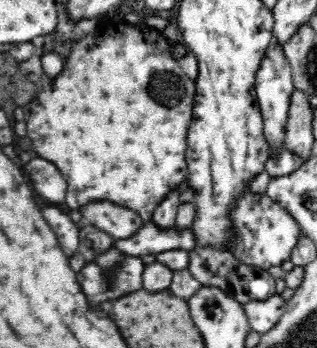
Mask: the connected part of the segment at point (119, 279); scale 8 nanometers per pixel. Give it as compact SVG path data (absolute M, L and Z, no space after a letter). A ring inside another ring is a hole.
M113 243L87 263L85 269L77 273L77 279L89 303L99 305L107 299L141 289L141 275L145 267L141 258L119 252Z

